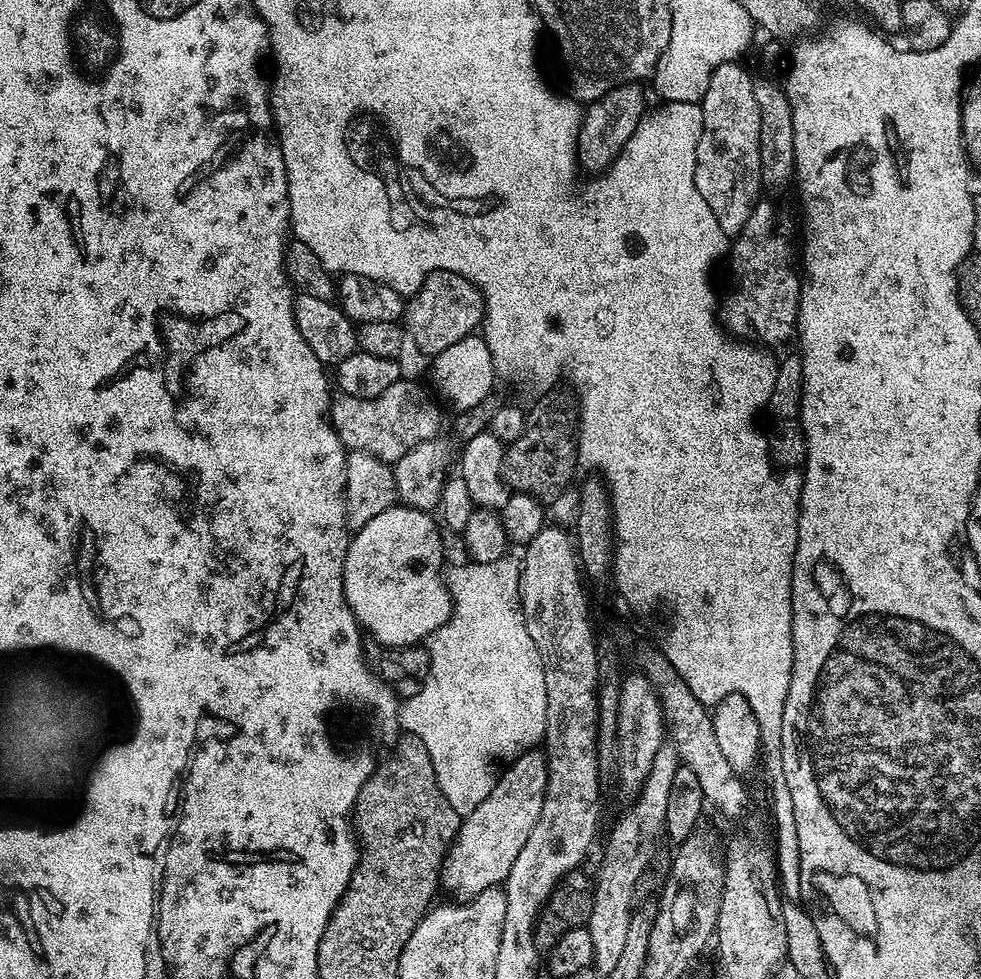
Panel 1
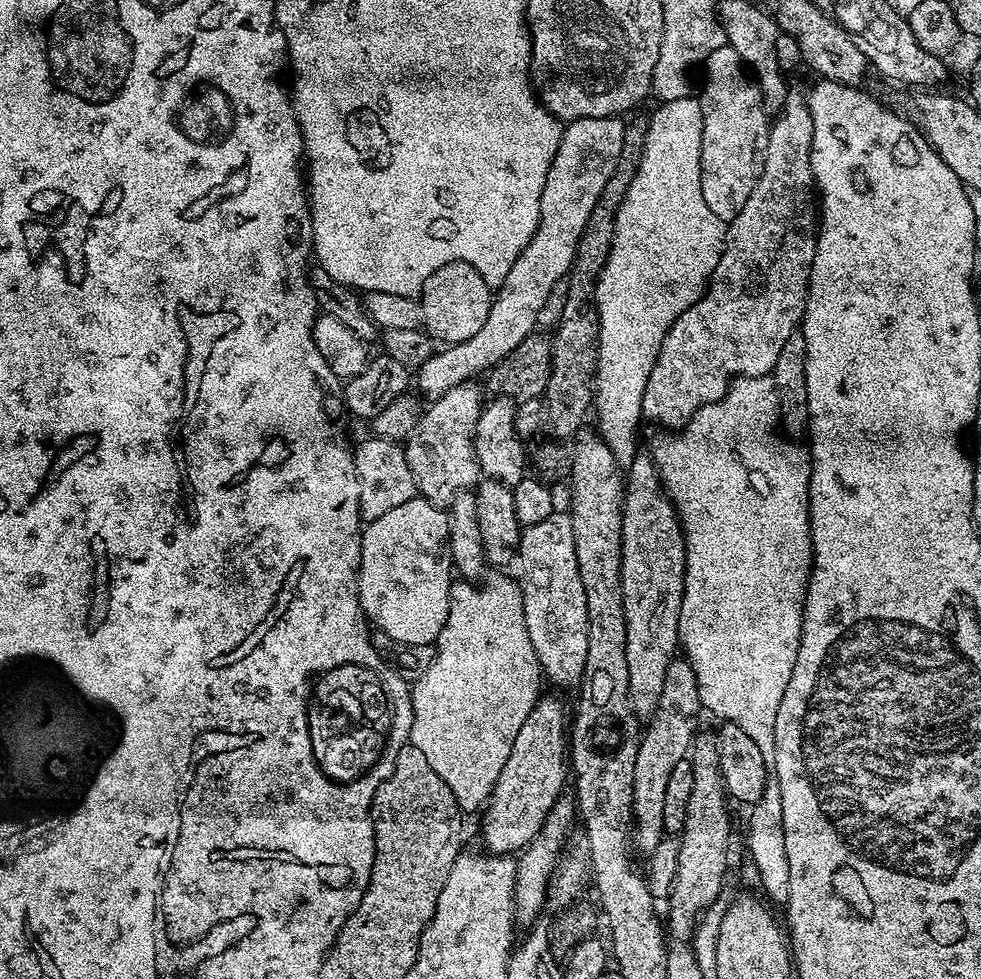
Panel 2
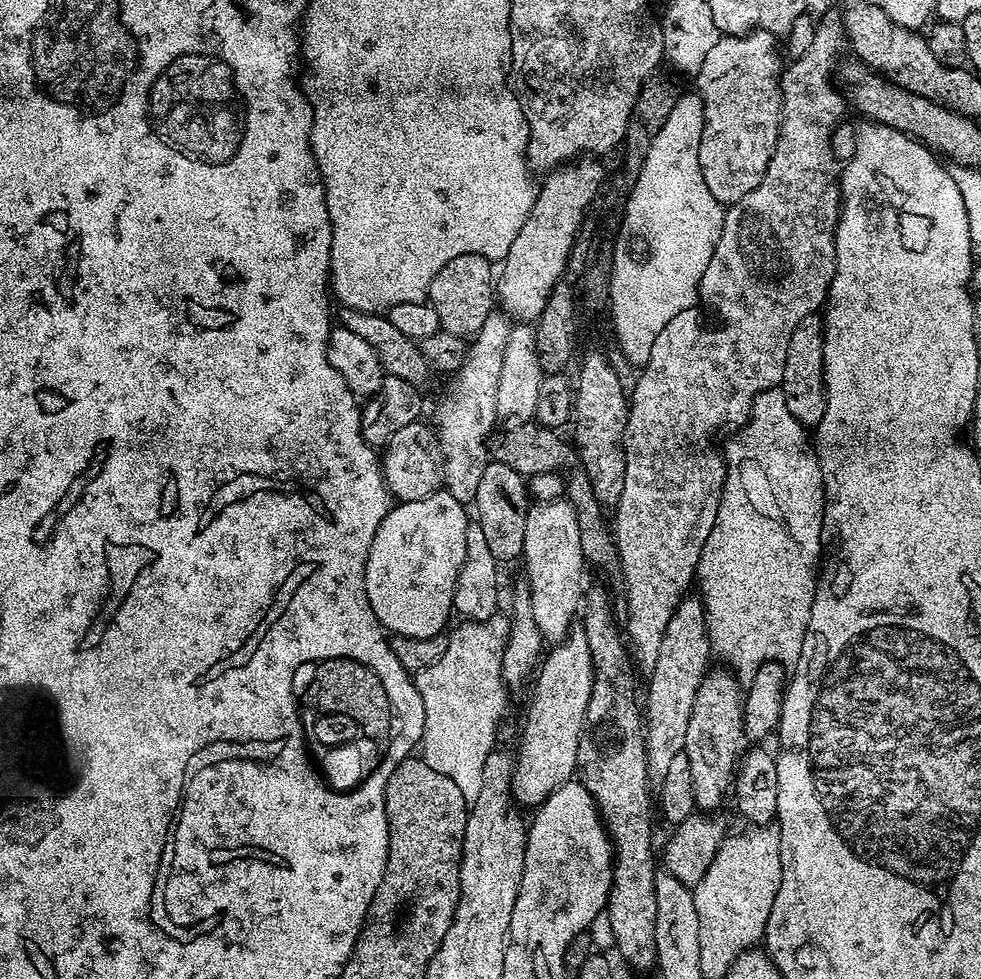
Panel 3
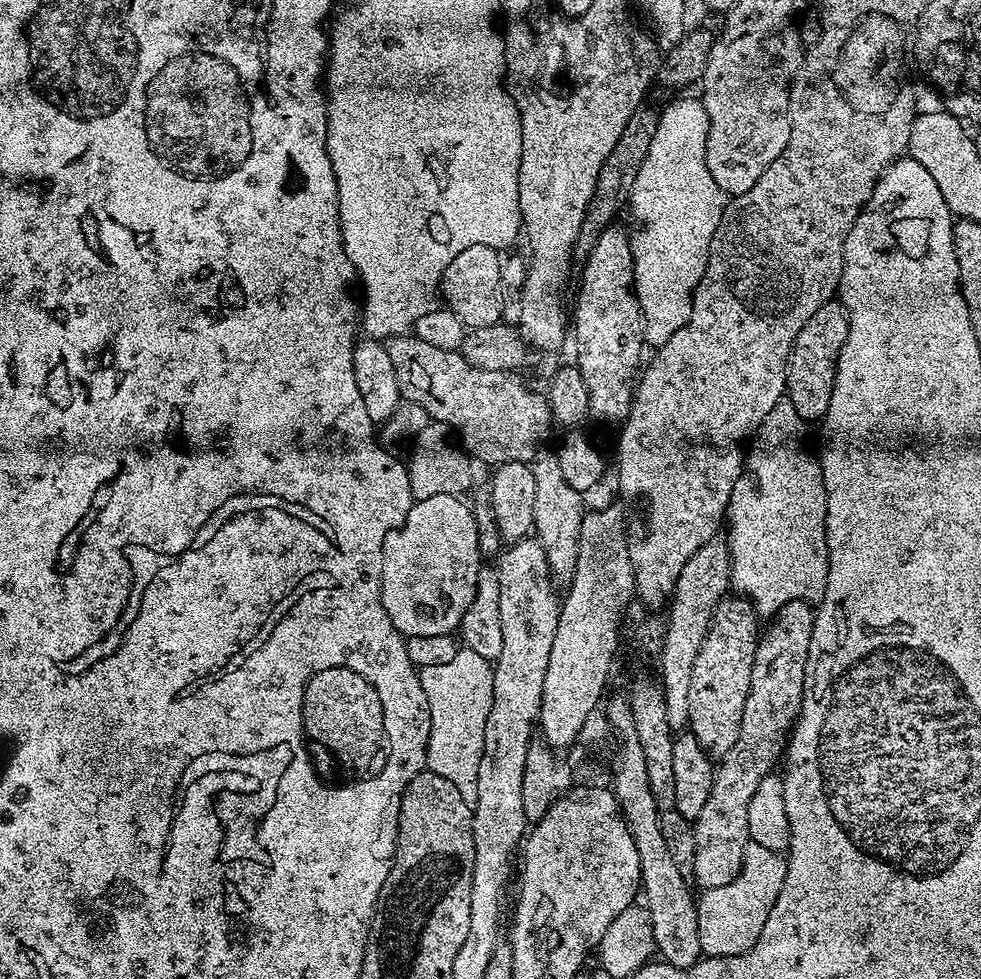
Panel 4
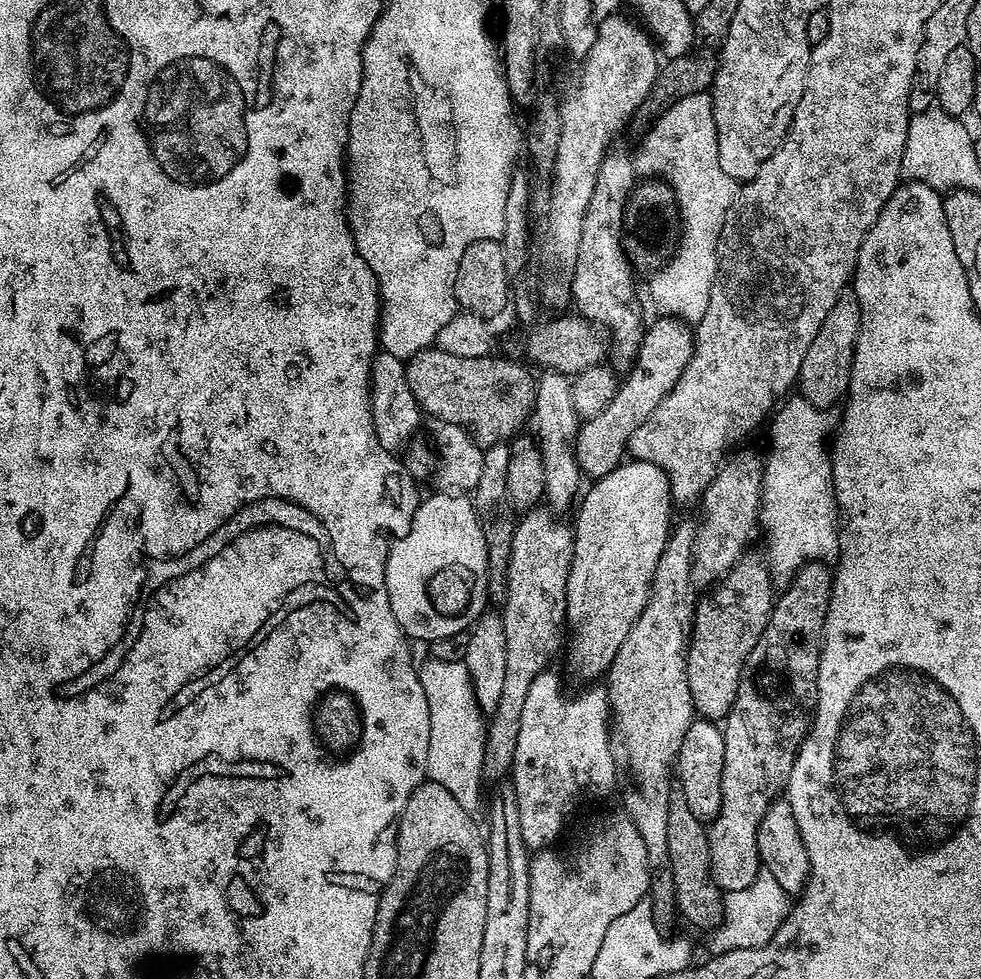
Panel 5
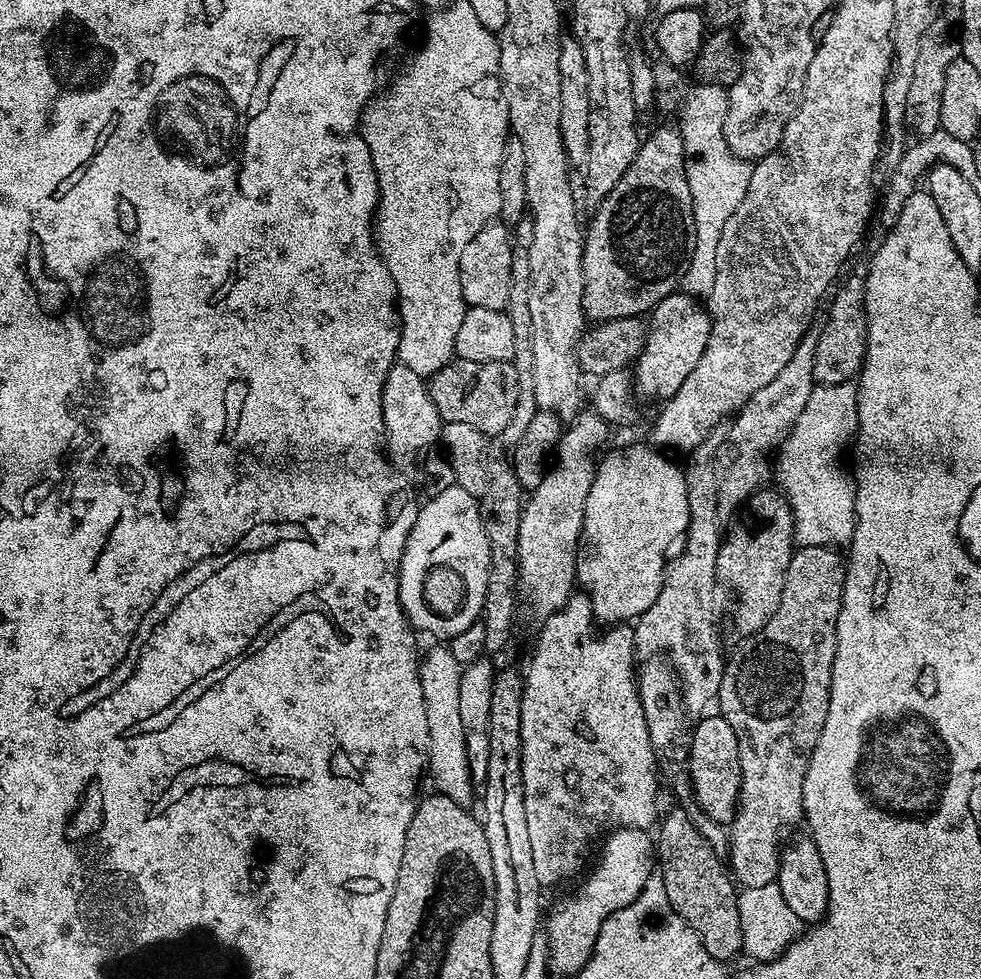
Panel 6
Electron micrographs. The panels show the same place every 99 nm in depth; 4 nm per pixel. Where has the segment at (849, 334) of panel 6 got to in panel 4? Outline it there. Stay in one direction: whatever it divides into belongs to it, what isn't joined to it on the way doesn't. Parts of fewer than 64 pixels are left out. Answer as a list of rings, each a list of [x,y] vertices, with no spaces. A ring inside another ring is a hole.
[[[839,299],[827,300],[798,330],[794,346],[790,350],[788,369],[786,370],[786,399],[799,416],[806,422],[823,421],[830,406],[830,394],[834,394],[834,378],[838,366],[838,354],[848,341],[848,312]]]

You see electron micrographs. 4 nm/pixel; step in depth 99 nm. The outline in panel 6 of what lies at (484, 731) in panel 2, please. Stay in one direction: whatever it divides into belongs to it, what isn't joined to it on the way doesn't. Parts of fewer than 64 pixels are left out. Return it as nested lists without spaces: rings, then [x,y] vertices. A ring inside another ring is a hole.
[[[447,646],[432,648],[423,653],[420,660],[420,681],[422,698],[426,702],[426,726],[428,727],[427,775],[432,775],[432,784],[439,795],[450,798],[465,806],[471,805],[474,785],[471,780],[470,766],[467,765],[466,739],[458,710],[459,678],[461,664]]]

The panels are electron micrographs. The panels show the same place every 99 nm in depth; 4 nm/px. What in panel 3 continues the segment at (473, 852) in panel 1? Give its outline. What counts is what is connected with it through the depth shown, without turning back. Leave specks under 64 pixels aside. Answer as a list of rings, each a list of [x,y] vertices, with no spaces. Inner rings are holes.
[[[573,627],[563,640],[553,643],[551,648],[535,673],[531,685],[532,701],[524,716],[524,729],[520,732],[520,749],[514,752],[512,798],[520,806],[539,806],[543,800],[550,798],[554,790],[558,790],[558,786],[573,779],[578,738],[584,729],[586,706],[590,706],[594,686],[594,666],[583,627]]]

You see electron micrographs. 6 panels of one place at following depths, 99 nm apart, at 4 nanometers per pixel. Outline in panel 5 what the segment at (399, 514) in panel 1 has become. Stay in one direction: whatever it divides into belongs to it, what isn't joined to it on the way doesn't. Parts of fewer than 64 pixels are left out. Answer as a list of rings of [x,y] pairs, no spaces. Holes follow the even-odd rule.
[[[451,490],[437,493],[437,496],[428,496],[425,500],[423,497],[417,503],[410,526],[399,538],[391,541],[386,558],[386,590],[390,594],[390,610],[394,610],[398,626],[412,642],[431,642],[438,638],[450,638],[450,634],[468,632],[485,613],[489,603],[486,538],[476,516],[476,505],[467,495]]]

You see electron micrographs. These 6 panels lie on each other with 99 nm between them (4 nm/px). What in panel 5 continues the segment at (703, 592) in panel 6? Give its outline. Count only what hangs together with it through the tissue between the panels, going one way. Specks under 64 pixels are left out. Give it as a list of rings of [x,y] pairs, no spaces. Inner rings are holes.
[[[677,523],[675,528],[669,535],[666,546],[662,550],[662,558],[658,558],[658,566],[654,566],[654,578],[652,579],[652,594],[648,597],[646,606],[642,610],[642,614],[638,614],[638,622],[634,622],[634,626],[630,626],[630,634],[626,634],[626,642],[622,642],[618,654],[614,654],[614,662],[609,666],[606,673],[606,687],[608,690],[608,711],[610,713],[610,731],[619,755],[628,763],[628,768],[632,771],[632,780],[636,783],[636,792],[632,792],[624,800],[622,805],[623,811],[634,822],[634,826],[638,826],[638,834],[642,834],[642,843],[646,845],[646,854],[648,855],[649,869],[657,870],[662,868],[663,872],[656,872],[654,879],[650,885],[650,899],[657,909],[673,907],[674,882],[671,880],[671,874],[668,870],[668,854],[666,844],[666,814],[667,802],[670,800],[670,792],[674,785],[674,768],[676,763],[676,755],[678,754],[678,746],[682,746],[682,734],[686,734],[686,730],[691,726],[694,719],[694,709],[692,706],[692,695],[690,694],[690,686],[686,678],[686,666],[688,665],[688,641],[692,630],[692,617],[696,614],[696,601],[698,599],[697,589],[692,582],[692,544],[696,540],[697,525]]]

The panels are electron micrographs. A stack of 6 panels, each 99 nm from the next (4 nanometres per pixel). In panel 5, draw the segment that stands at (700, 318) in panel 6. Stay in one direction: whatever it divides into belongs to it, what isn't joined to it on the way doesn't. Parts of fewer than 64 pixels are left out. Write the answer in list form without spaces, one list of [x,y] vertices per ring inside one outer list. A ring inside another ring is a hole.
[[[661,315],[659,319],[645,327],[636,361],[627,369],[625,376],[628,377],[619,381],[610,406],[594,414],[594,418],[583,421],[576,431],[576,461],[581,473],[587,479],[589,476],[589,481],[600,480],[625,463],[628,443],[634,430],[638,430],[638,426],[642,426],[642,422],[646,422],[646,418],[658,410],[658,402],[670,394],[674,382],[678,382],[686,362],[692,357],[693,329],[683,320],[670,316]]]

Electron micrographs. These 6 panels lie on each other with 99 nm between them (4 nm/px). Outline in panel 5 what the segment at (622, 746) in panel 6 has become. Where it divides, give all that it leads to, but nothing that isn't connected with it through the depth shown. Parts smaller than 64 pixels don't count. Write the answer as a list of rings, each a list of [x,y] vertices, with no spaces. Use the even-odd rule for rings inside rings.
[[[545,670],[538,674],[538,678],[534,678],[534,683],[530,685],[530,691],[526,694],[510,773],[510,783],[518,798],[518,826],[522,830],[522,842],[532,854],[557,843],[555,840],[563,830],[568,815],[579,804],[584,804],[587,800],[600,800],[616,788],[618,756],[614,751],[610,731],[607,687],[584,686],[581,687],[584,688],[581,692],[571,696],[564,689],[559,674],[552,671]]]

